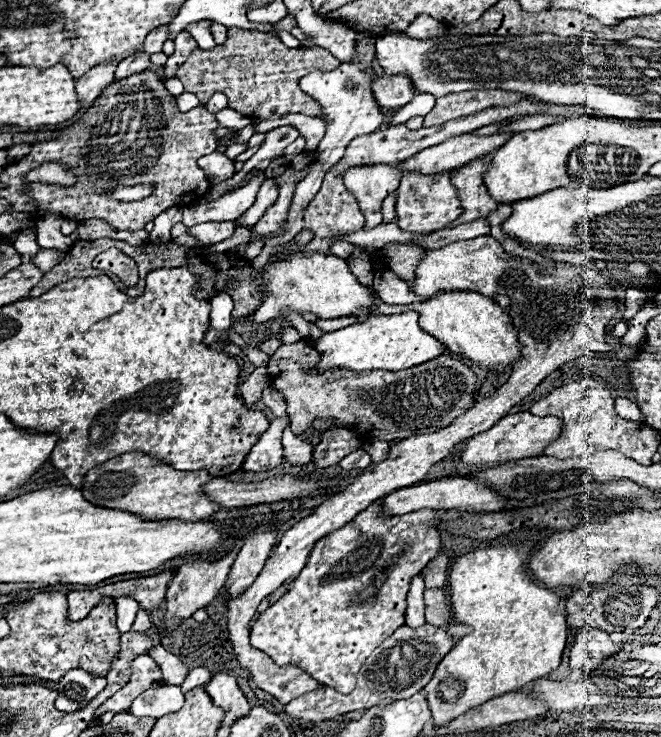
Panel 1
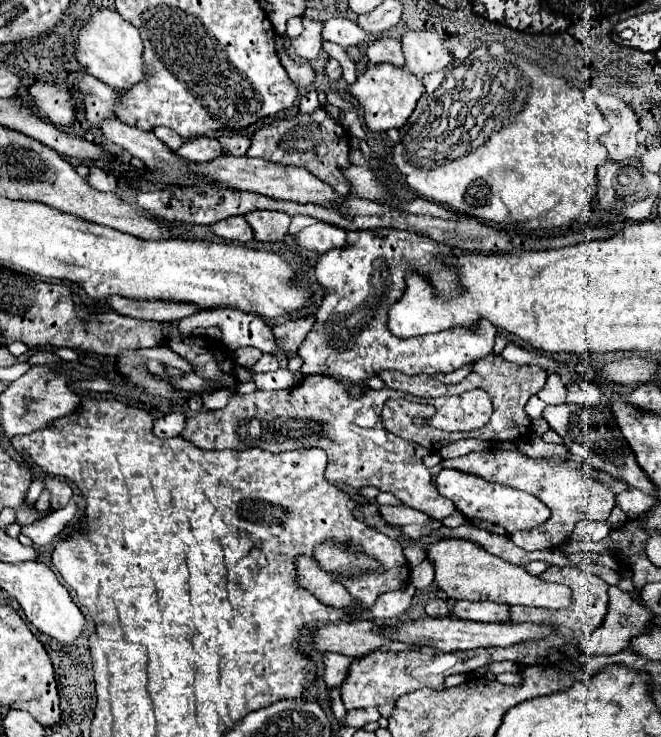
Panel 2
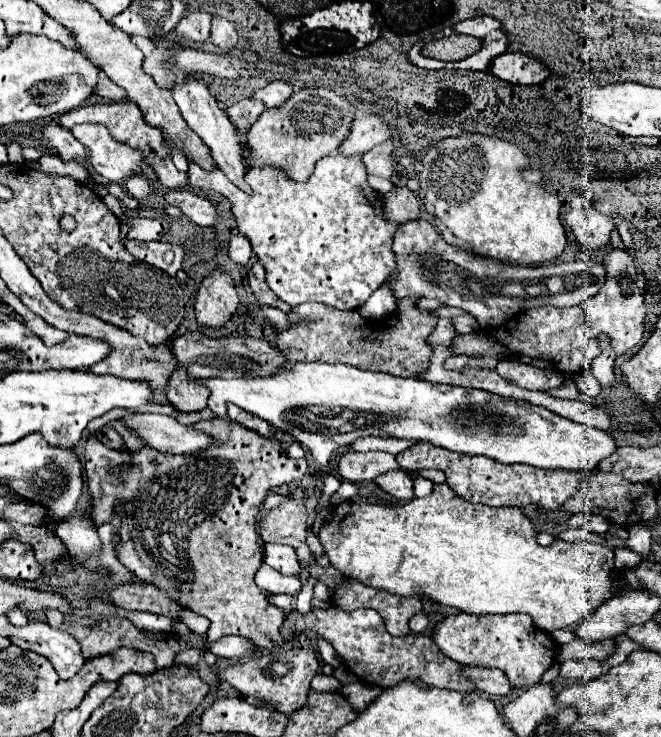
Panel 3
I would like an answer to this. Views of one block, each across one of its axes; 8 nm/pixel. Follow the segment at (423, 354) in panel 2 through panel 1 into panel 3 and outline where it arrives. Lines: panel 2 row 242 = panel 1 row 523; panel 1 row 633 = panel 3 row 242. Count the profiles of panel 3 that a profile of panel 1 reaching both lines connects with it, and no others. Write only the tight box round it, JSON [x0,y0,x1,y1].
[188,152,400,310]

